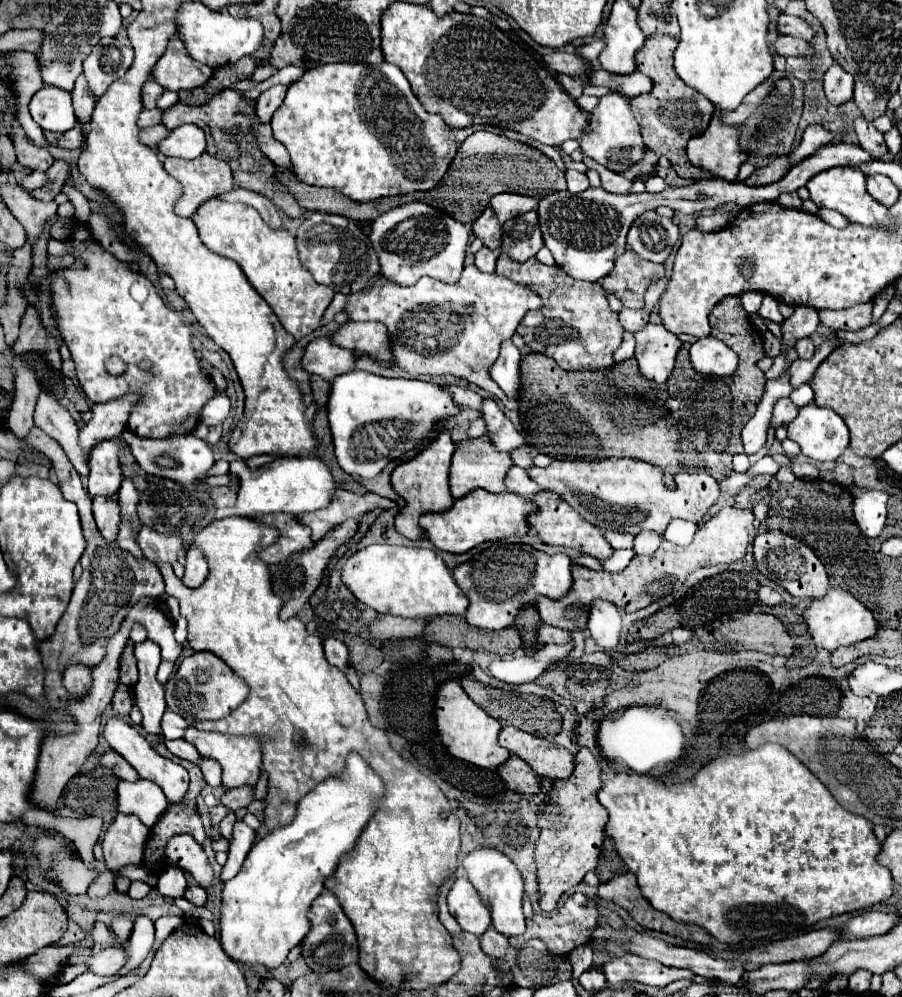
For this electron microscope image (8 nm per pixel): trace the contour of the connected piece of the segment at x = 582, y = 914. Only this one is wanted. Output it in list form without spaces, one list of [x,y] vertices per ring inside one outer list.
[[[582,893],[573,894],[565,904],[559,909],[559,914],[555,917],[540,917],[540,915],[534,915],[534,919],[527,921],[526,935],[522,937],[512,937],[510,943],[512,945],[522,945],[524,941],[528,939],[540,939],[548,945],[548,949],[556,955],[560,953],[570,953],[574,951],[578,945],[582,943],[588,943],[592,939],[592,933],[594,929],[598,927],[598,921],[600,921],[600,913],[598,913],[598,907],[594,901],[586,899]]]

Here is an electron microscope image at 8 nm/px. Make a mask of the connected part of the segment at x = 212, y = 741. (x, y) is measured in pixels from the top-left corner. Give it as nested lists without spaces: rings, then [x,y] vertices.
[[[190,725],[186,729],[184,739],[188,743],[192,743],[200,755],[204,757],[212,757],[222,765],[222,784],[226,789],[242,787],[254,787],[258,777],[260,777],[260,739],[256,737],[236,737],[236,735],[224,735],[224,733],[206,733],[206,731],[198,731],[194,725]]]

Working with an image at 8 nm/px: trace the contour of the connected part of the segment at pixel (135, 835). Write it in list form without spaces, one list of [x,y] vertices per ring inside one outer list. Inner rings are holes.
[[[118,815],[108,827],[102,839],[104,861],[108,871],[114,875],[114,889],[118,893],[126,893],[130,887],[130,879],[118,871],[128,865],[140,865],[148,833],[150,831],[134,815]]]

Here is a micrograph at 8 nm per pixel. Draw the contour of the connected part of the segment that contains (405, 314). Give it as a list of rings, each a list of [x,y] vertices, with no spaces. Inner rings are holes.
[[[474,265],[464,267],[462,277],[456,285],[446,285],[438,279],[422,277],[418,279],[416,285],[402,287],[398,283],[390,283],[390,279],[386,279],[384,275],[378,275],[378,279],[374,281],[370,289],[348,295],[348,301],[344,305],[344,313],[354,321],[380,321],[386,325],[388,339],[390,339],[390,351],[394,355],[394,365],[398,365],[400,369],[412,375],[452,375],[458,379],[466,379],[468,383],[478,385],[486,393],[498,397],[508,409],[514,409],[518,401],[508,399],[504,391],[500,391],[500,387],[492,381],[488,369],[498,357],[500,343],[514,335],[518,323],[528,311],[538,311],[538,309],[540,309],[540,297],[532,293],[528,287],[518,285],[496,273],[482,273]],[[470,305],[474,307],[474,311],[468,311]],[[406,329],[408,329],[408,351],[398,351],[398,333]]]

